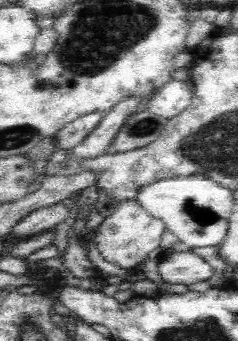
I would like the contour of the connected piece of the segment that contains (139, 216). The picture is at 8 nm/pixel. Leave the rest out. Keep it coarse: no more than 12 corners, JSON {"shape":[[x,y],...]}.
{"shape":[[137,201],[119,203],[90,240],[134,269],[167,227]]}

